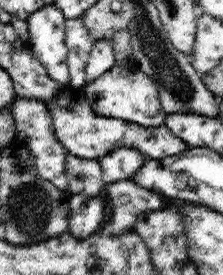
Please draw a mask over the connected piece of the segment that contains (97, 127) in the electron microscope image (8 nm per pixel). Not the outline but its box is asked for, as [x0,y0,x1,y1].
[46,87,189,159]

